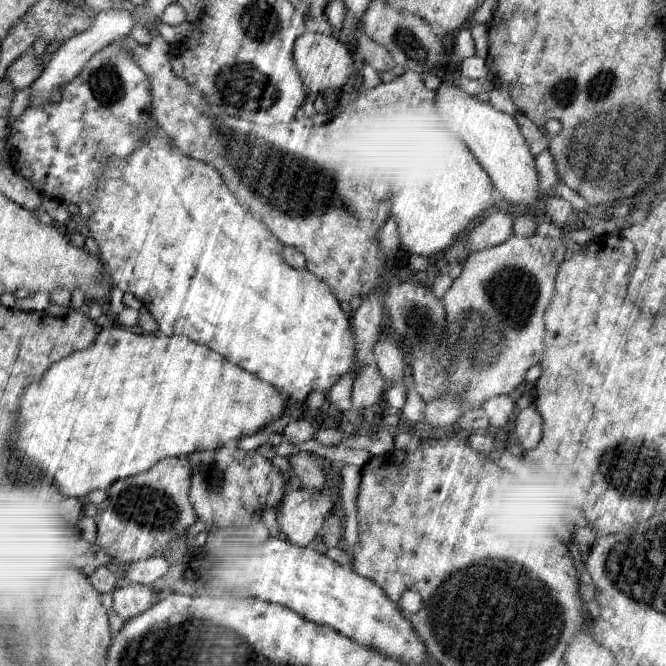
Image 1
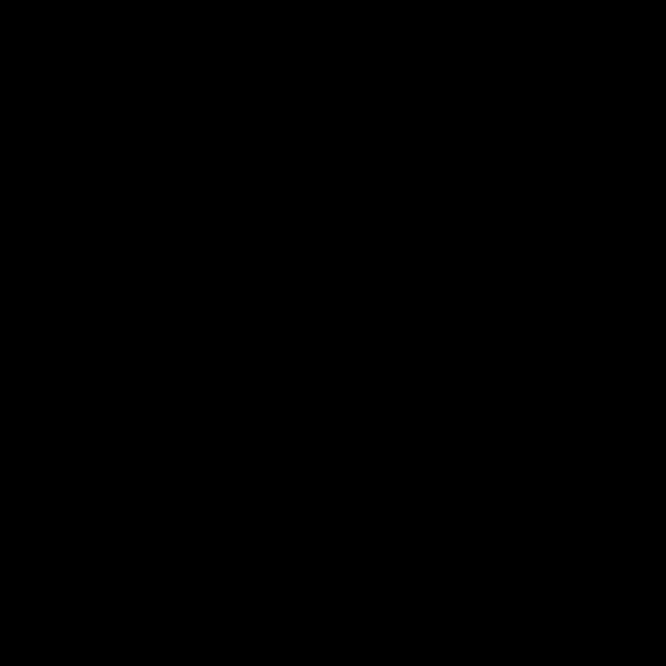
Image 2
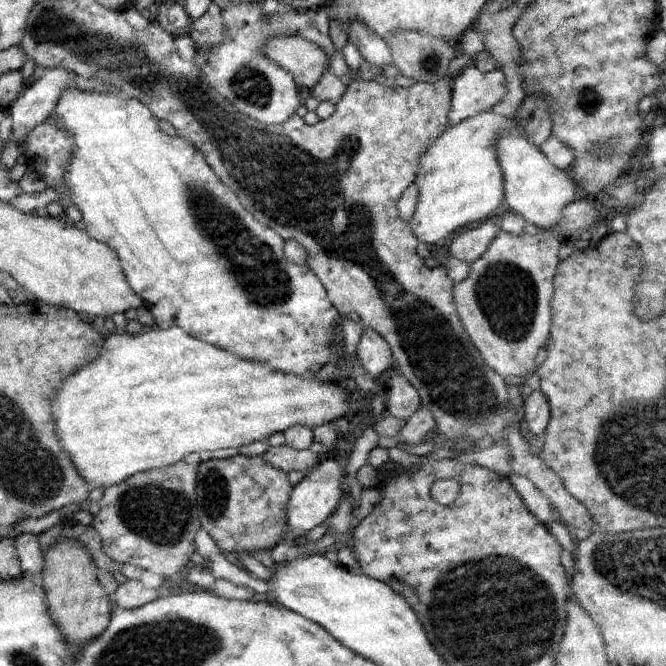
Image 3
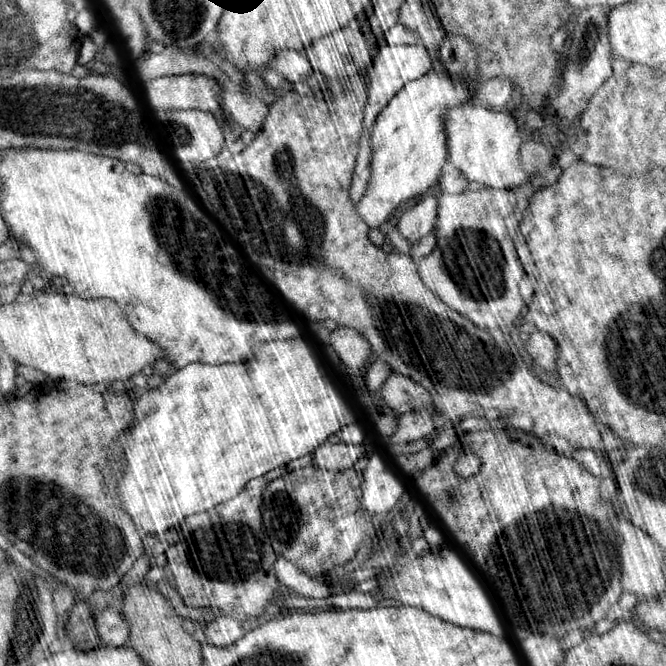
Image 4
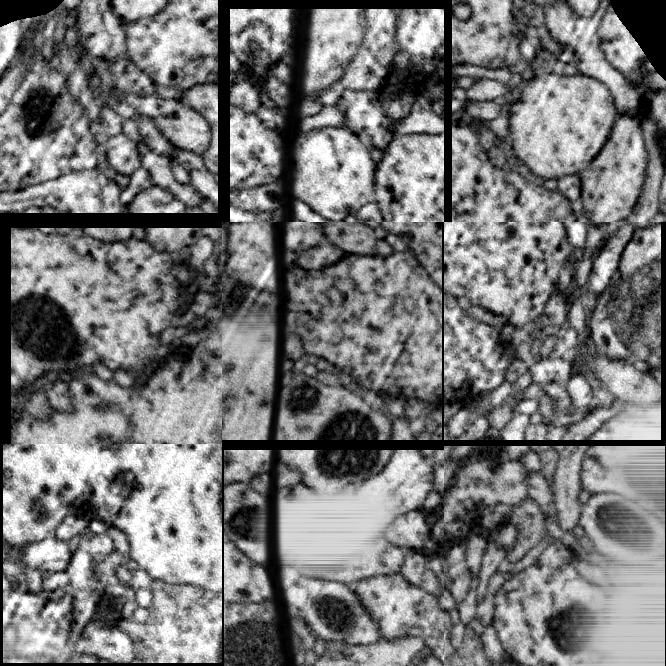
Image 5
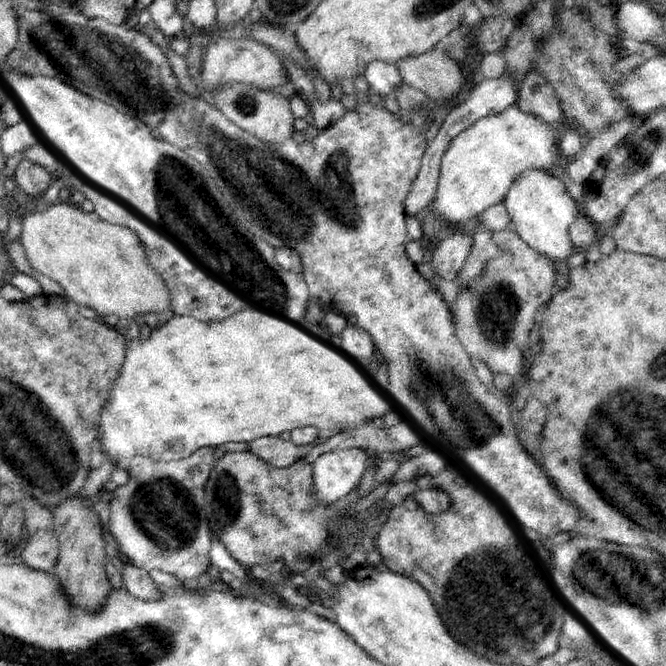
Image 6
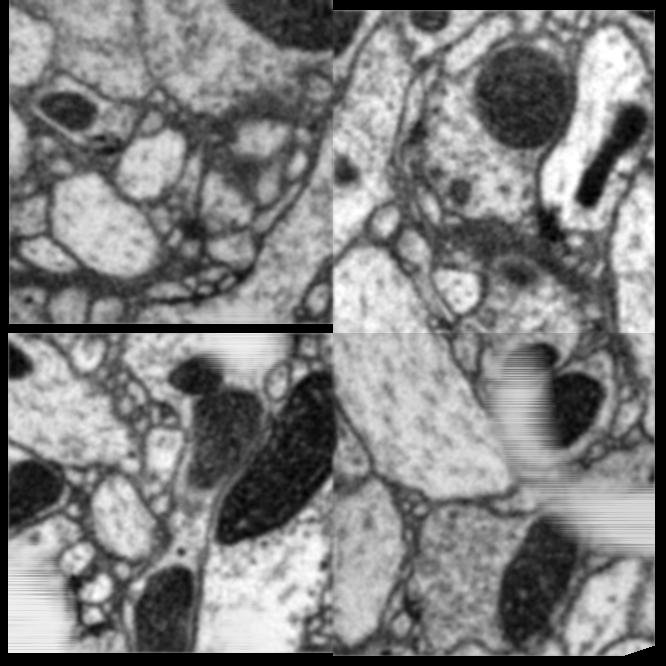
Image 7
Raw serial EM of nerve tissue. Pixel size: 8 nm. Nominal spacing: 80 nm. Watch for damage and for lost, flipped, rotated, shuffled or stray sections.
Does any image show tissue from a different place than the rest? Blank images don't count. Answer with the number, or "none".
5

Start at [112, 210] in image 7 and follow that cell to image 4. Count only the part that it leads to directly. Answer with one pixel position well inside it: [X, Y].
[409, 140]

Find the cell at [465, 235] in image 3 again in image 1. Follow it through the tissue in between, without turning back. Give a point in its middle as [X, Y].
[497, 228]

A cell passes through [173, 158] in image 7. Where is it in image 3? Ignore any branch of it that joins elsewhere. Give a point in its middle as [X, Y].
[536, 190]

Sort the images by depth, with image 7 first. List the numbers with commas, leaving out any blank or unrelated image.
7, 6, 4, 3, 1

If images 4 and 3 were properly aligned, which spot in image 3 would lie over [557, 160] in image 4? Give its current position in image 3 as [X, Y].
[605, 228]

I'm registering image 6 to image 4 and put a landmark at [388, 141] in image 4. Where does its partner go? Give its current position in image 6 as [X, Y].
[450, 166]

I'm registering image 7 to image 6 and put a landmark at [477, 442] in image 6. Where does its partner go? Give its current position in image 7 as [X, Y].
[348, 159]

